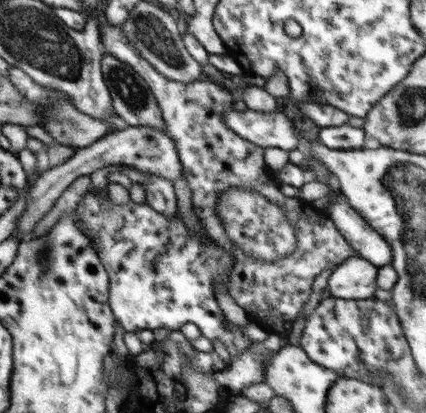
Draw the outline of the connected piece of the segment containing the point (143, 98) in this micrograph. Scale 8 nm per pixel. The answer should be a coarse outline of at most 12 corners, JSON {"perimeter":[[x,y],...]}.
{"perimeter":[[102,52],[114,111],[129,126],[169,135],[160,106],[133,67]]}

